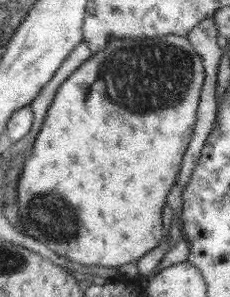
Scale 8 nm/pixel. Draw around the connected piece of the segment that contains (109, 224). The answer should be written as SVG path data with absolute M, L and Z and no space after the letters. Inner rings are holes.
M167 35L157 38L115 39L99 53L91 55L79 68L57 89L57 93L44 118L41 130L34 141L31 159L23 164L21 176L17 186L17 202L19 205L19 223L23 225L23 233L35 237L37 241L45 243L59 255L65 255L75 263L88 265L92 271L101 267L119 268L125 263L138 261L151 249L159 246L163 239L164 229L161 219L163 207L168 204L169 191L175 185L182 168L183 157L187 152L189 141L193 135L195 121L197 119L197 107L201 99L201 89L206 79L202 57L195 52L186 37ZM103 79L107 83L107 91L103 93L105 101L101 101L101 107L93 107L93 81Z

